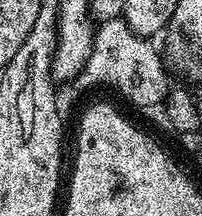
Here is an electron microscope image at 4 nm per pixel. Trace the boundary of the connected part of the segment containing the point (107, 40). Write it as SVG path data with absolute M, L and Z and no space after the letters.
M122 17L102 21L97 27L93 50L75 79L81 89L95 86L115 88L139 108L162 105L170 95L168 69L150 39L139 36Z

